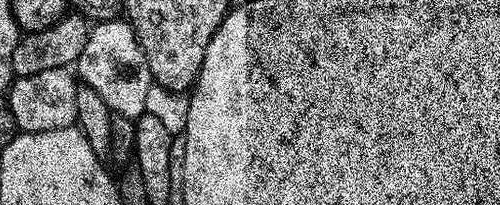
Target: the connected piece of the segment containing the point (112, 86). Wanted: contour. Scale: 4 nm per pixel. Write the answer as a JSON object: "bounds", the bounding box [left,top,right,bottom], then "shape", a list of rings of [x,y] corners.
{"bounds":[74,18,154,120],"shape":[[[112,18],[109,22],[96,22],[88,31],[88,39],[82,48],[80,59],[74,64],[74,70],[83,85],[94,88],[94,92],[98,92],[98,96],[102,96],[102,100],[106,100],[113,115],[121,114],[135,120],[145,113],[146,92],[150,92],[154,79],[148,67],[144,49],[140,47],[140,41],[136,39],[134,28],[127,20]]]}

